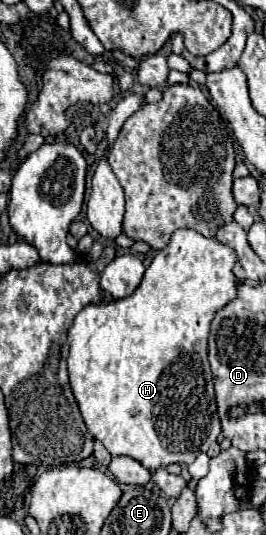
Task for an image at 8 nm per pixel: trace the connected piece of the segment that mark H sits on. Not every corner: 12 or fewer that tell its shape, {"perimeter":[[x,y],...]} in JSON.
{"perimeter":[[177,230],[69,328],[95,440],[145,468],[221,434],[209,326],[237,254]]}

